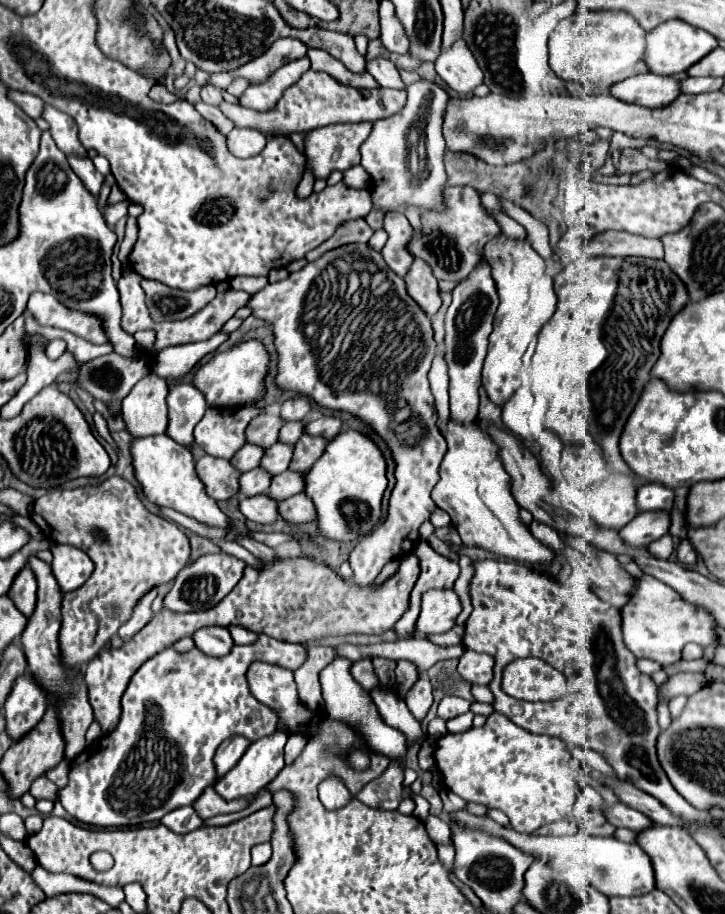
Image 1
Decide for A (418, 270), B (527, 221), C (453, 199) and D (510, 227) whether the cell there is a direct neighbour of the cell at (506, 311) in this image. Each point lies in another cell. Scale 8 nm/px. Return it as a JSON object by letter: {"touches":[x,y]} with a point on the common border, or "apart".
{"A":"apart","B":{"touches":[535,250]},"C":{"touches":[487,244]},"D":{"touches":[512,238]}}

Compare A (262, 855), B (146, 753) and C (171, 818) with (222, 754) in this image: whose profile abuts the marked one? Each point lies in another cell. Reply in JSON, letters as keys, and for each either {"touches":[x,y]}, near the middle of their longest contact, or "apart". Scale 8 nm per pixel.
{"A":"apart","B":{"touches":[219,746]},"C":"apart"}

